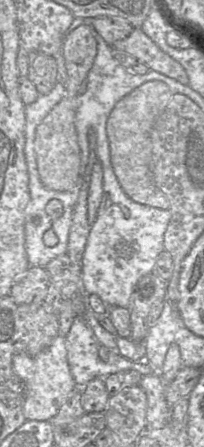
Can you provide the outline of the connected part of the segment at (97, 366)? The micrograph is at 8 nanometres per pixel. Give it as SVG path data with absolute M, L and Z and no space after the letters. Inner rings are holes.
M75 316L65 339L69 369L77 387L84 387L95 378L139 371L141 367L141 363L133 362L112 351L108 361L103 362L98 355L100 345L82 316Z

